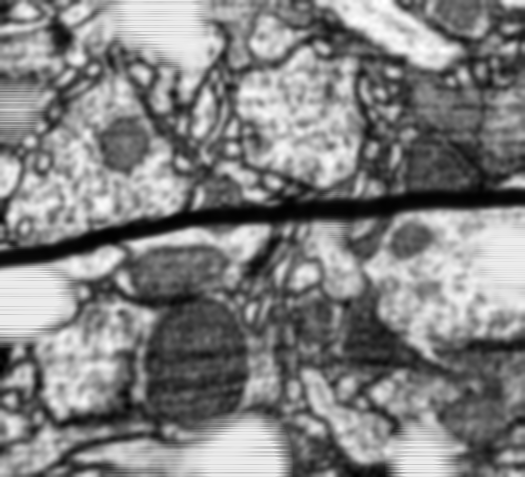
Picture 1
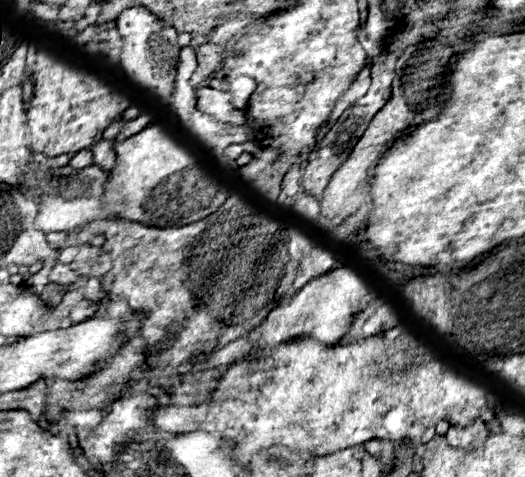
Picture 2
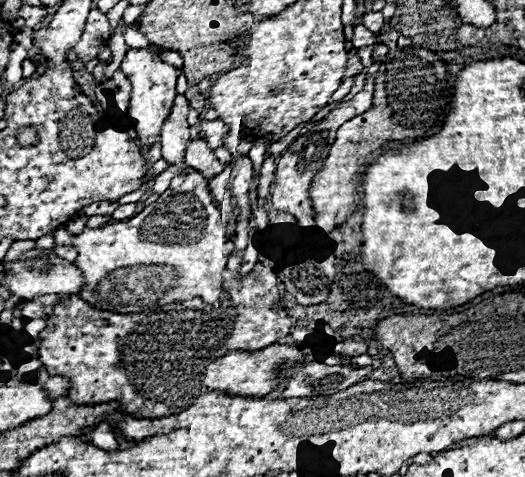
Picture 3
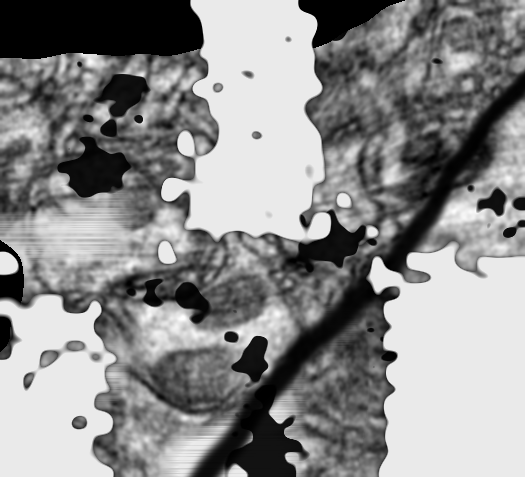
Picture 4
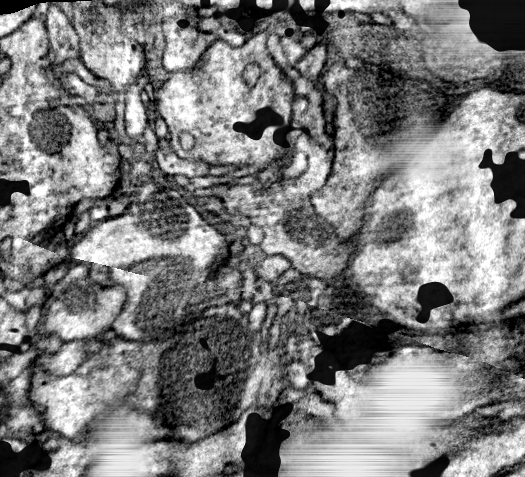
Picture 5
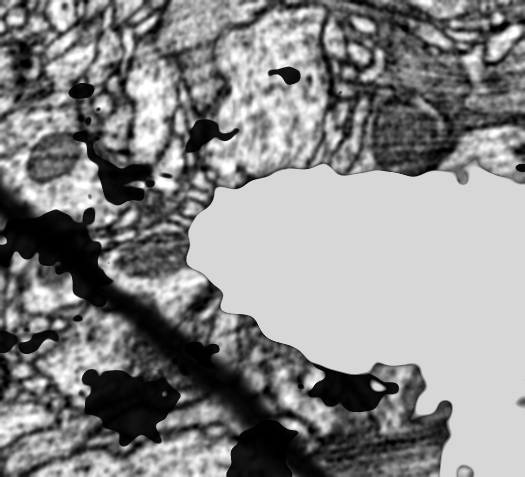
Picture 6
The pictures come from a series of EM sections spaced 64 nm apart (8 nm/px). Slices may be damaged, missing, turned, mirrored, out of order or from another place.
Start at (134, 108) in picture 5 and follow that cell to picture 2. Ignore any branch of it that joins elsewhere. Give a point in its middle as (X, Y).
(177, 172)

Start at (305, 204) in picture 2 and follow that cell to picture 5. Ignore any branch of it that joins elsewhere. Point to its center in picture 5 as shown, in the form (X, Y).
(275, 266)

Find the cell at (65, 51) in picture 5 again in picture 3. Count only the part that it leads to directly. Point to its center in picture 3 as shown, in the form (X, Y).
(96, 36)

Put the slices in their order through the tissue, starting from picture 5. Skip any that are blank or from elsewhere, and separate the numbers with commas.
5, 1, 6, 3, 4, 2

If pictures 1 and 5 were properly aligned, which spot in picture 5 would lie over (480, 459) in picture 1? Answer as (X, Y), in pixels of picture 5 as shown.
(486, 415)

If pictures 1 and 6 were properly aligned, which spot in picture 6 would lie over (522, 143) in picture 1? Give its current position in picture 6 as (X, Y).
(507, 103)

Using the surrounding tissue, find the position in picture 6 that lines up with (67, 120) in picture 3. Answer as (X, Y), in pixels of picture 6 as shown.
(48, 143)

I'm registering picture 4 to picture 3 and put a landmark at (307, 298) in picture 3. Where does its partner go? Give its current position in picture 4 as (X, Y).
(315, 365)

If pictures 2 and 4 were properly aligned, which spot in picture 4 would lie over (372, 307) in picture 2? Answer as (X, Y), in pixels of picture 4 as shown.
(332, 469)

